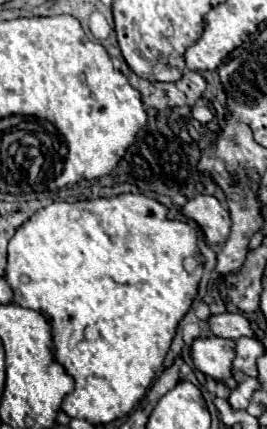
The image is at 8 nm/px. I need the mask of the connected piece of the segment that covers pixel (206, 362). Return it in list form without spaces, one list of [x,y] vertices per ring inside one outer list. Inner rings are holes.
[[[198,337],[190,345],[190,359],[196,369],[212,379],[224,381],[230,389],[234,389],[236,379],[230,375],[230,363],[234,359],[234,341],[220,337]]]

